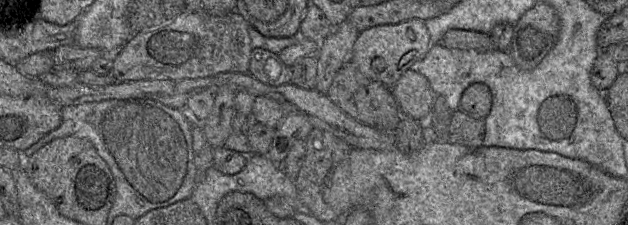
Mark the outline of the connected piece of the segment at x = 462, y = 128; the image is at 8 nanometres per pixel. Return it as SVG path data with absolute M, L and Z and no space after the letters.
M460 109L454 111L447 133L447 141L470 148L482 145L485 119L473 118Z

